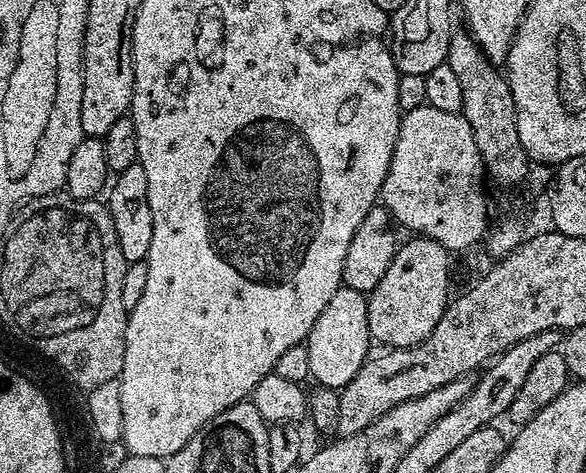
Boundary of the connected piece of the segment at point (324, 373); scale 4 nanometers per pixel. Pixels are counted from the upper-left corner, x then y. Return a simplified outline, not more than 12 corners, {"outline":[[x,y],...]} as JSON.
{"outline":[[342,285],[305,340],[314,384],[370,358],[366,292]]}

